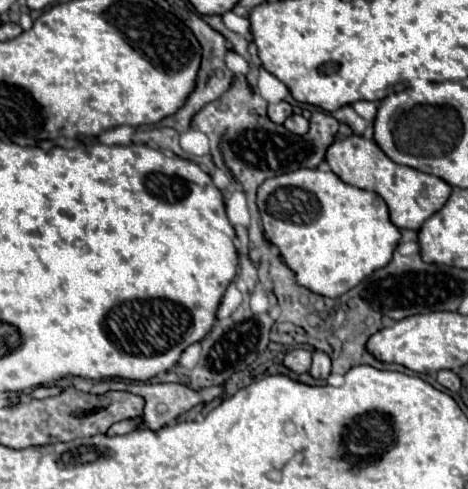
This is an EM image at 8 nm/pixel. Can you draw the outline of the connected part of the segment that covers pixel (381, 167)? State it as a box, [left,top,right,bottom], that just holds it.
[327,135,451,231]

